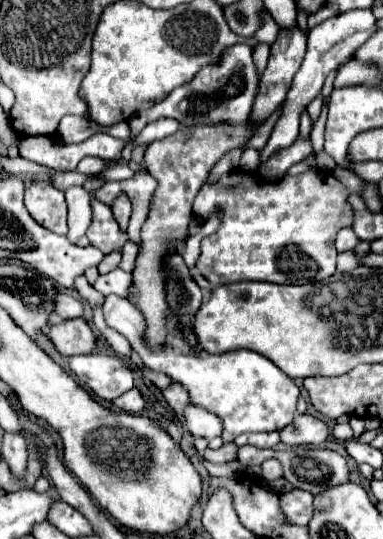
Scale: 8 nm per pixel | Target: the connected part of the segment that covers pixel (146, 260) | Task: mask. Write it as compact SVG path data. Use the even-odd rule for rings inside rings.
M199 125L199 127L181 127L177 133L153 141L145 149L143 163L147 171L159 181L159 187L155 191L155 203L151 205L149 221L141 229L143 249L139 251L137 265L133 271L133 297L131 303L141 309L147 321L147 341L151 347L159 347L167 341L167 321L165 321L165 281L161 273L161 259L167 255L167 251L185 239L187 225L191 221L191 205L195 195L199 193L201 185L205 183L213 163L229 149L243 147L243 143L253 135L255 127L251 125Z

